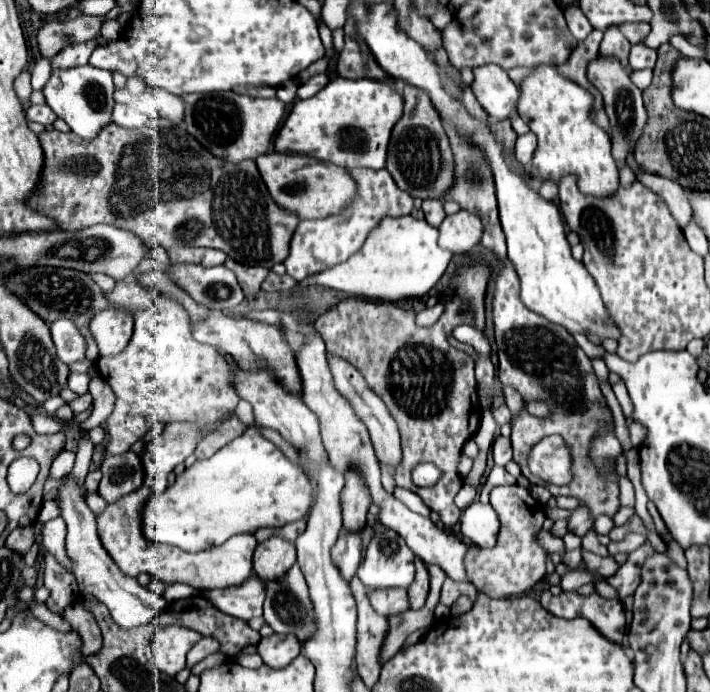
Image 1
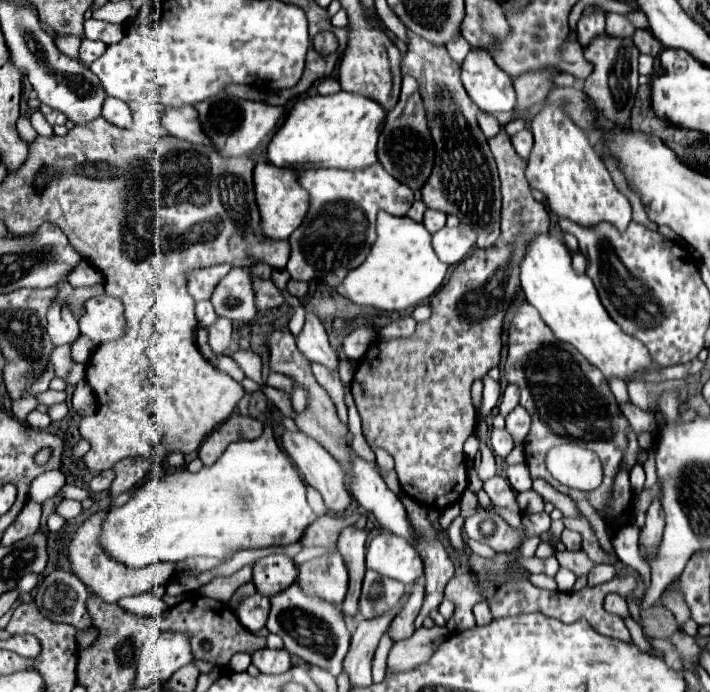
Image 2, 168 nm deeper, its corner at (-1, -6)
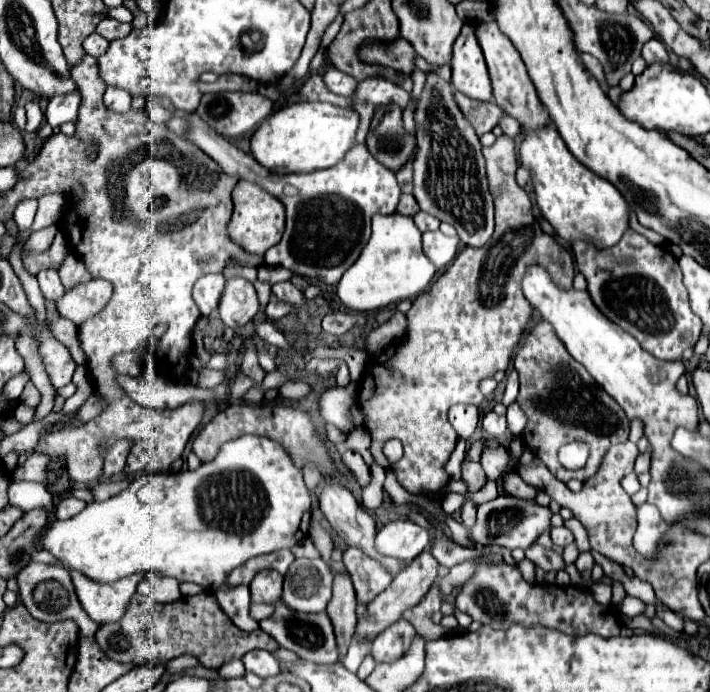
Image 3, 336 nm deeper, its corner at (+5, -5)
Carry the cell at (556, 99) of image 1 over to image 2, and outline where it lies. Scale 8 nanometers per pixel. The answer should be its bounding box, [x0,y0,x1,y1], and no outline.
[526,102,632,232]

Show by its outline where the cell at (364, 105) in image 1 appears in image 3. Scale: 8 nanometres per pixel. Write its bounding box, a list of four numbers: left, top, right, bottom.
[250,101,360,173]

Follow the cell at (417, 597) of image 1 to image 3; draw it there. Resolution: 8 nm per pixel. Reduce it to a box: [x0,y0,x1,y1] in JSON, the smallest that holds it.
[372,619,416,663]

